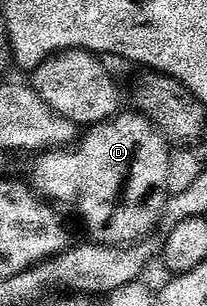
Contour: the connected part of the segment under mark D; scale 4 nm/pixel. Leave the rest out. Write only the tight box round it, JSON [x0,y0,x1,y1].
[28,110,171,250]

